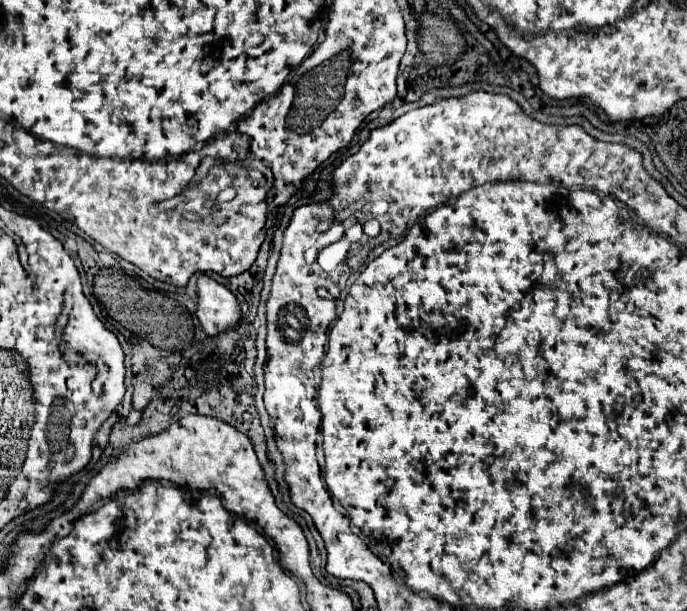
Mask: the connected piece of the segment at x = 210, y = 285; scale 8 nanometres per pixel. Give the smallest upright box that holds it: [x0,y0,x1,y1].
[196,275,240,335]

